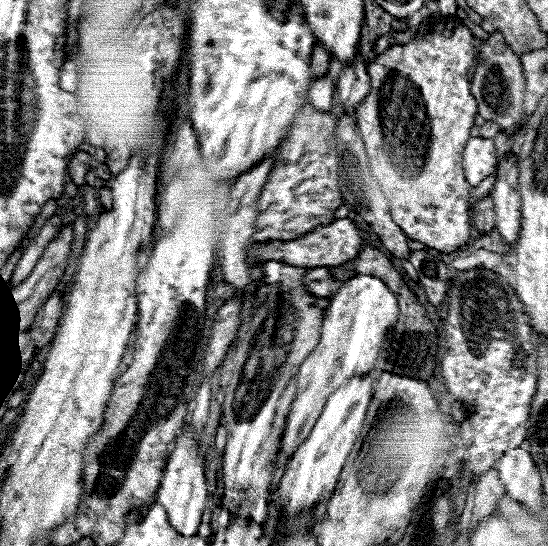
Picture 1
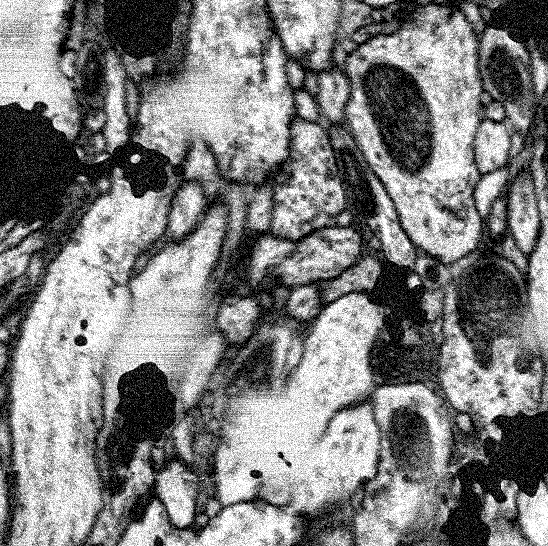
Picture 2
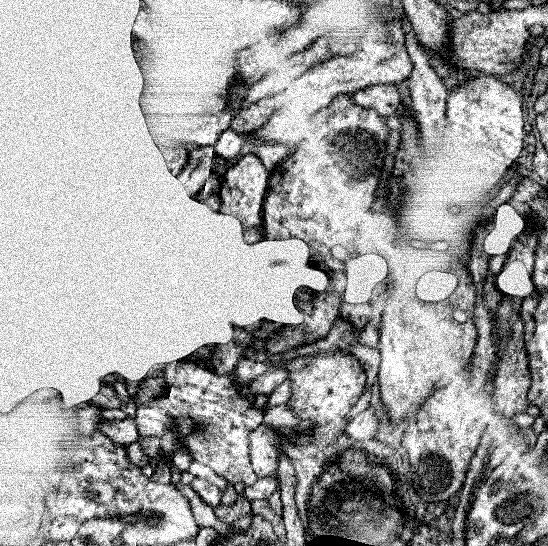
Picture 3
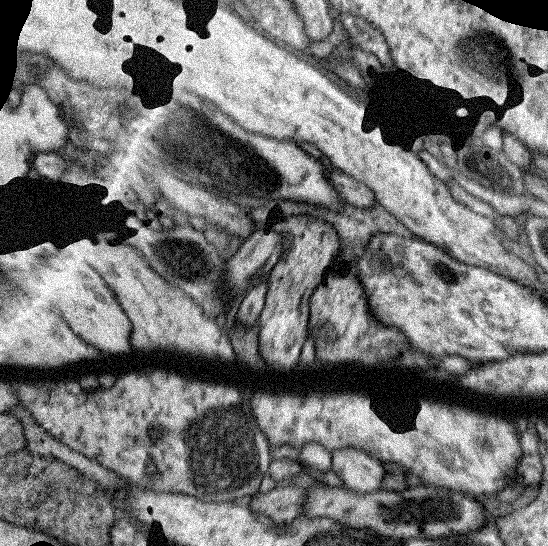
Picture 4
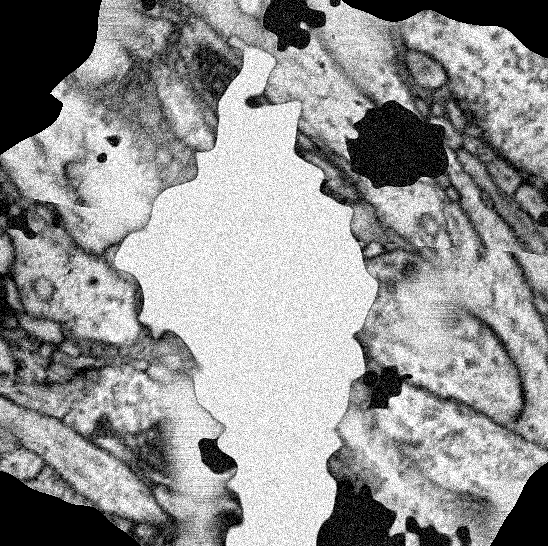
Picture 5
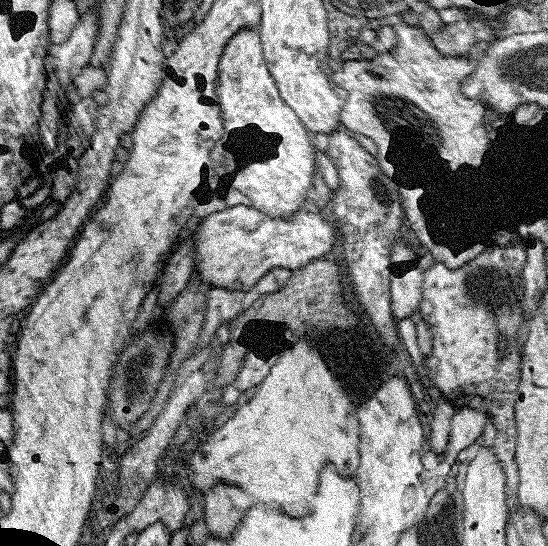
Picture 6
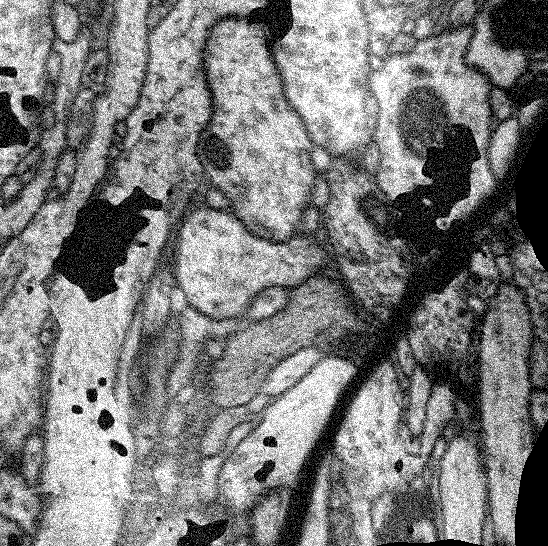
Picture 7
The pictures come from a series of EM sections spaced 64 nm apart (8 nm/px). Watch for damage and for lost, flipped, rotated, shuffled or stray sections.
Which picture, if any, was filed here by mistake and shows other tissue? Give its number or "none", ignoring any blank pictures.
3

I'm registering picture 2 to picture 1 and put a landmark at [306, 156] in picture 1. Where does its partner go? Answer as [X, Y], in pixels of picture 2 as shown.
[307, 156]

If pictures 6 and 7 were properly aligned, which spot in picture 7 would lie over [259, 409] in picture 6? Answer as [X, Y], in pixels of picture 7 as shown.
[291, 408]

